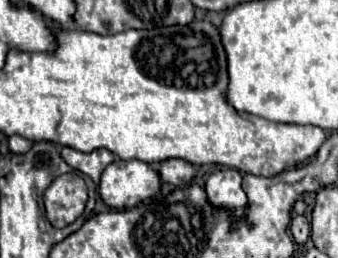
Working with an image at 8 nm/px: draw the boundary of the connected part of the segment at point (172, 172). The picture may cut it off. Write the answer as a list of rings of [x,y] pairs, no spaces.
[[[182,159],[162,161],[160,167],[158,167],[158,171],[160,171],[162,181],[172,183],[176,187],[188,187],[192,183],[192,179],[196,177],[194,165],[188,163],[188,161],[182,161]]]

